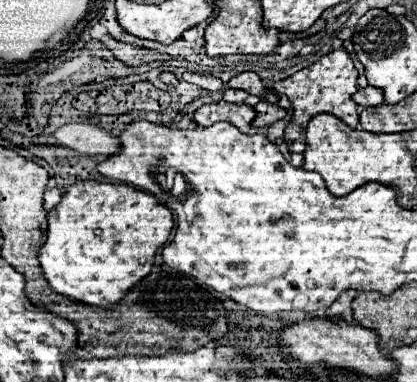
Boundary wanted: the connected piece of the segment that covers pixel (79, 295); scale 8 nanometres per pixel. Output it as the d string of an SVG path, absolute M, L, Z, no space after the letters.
M96 180L76 182L68 186L62 202L48 212L46 242L40 248L38 260L44 278L54 292L90 306L108 308L116 304L116 300L120 300L120 296L124 296L124 292L128 292L132 284L138 284L146 274L150 274L154 254L168 240L172 226L172 212L144 190L138 190L128 184Z

